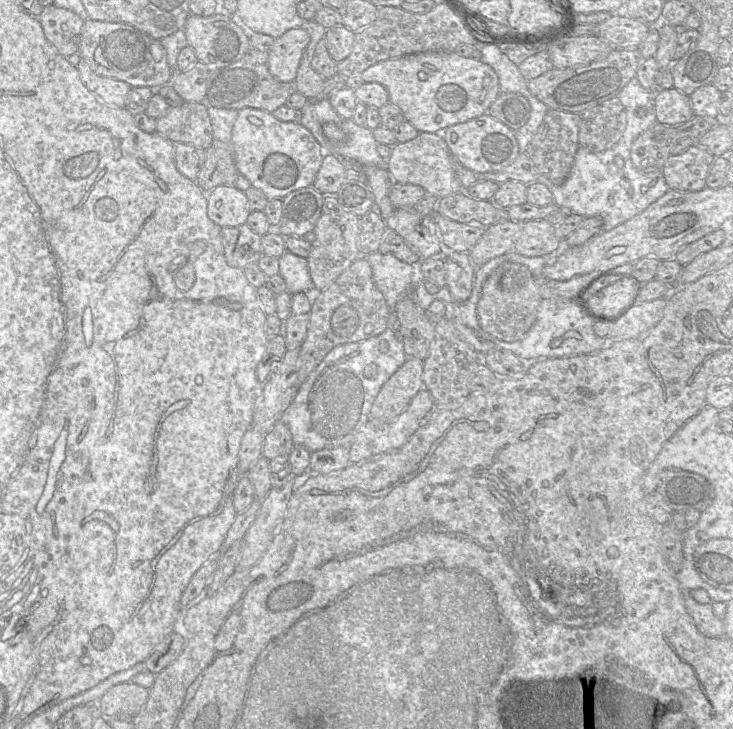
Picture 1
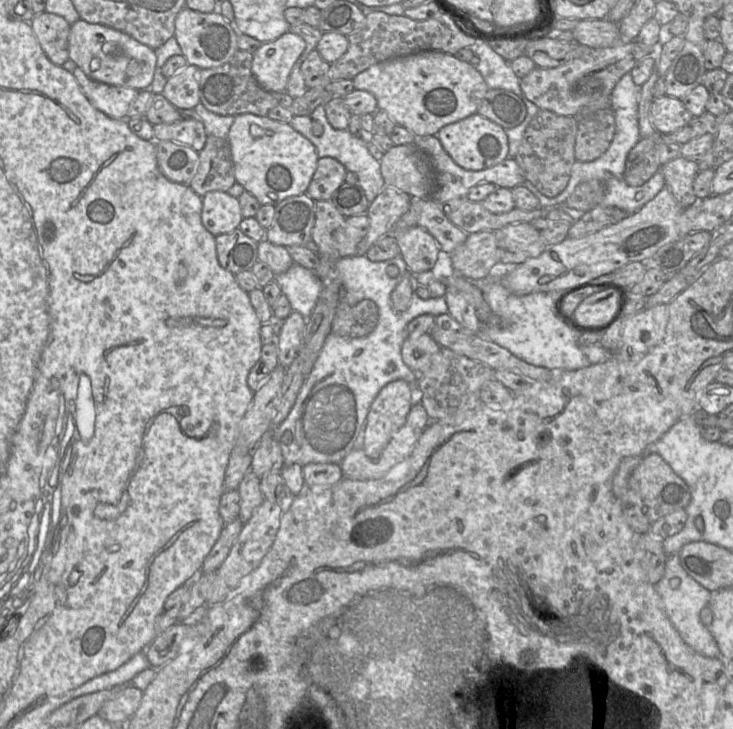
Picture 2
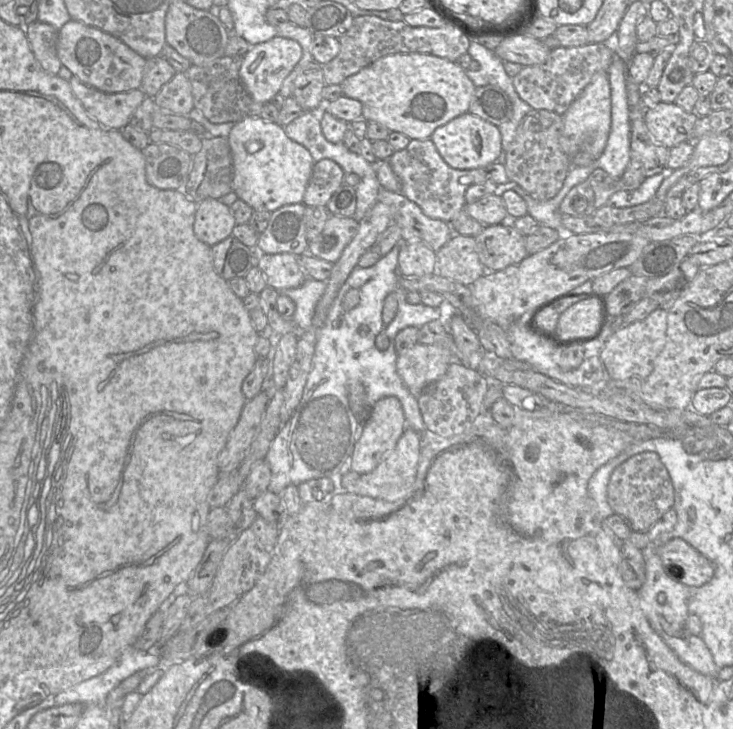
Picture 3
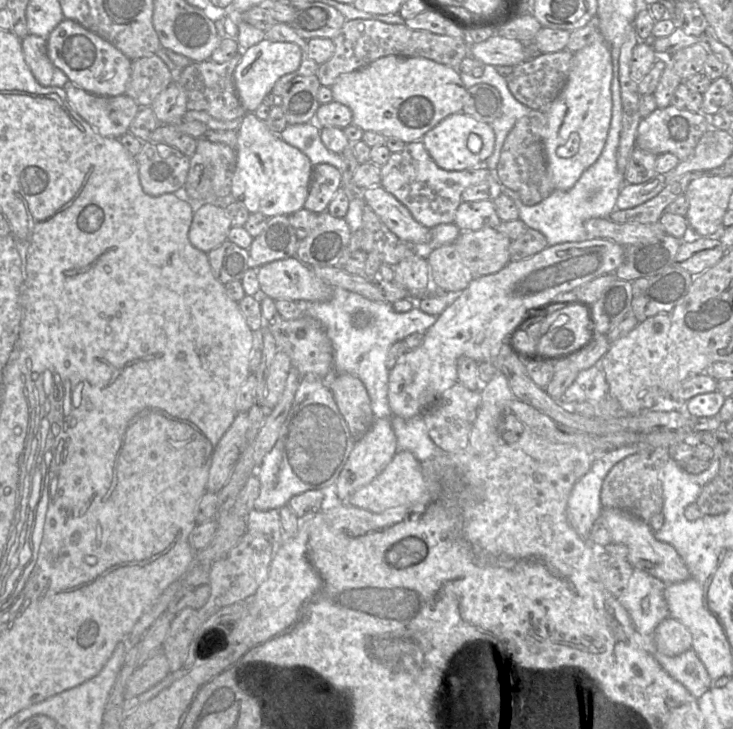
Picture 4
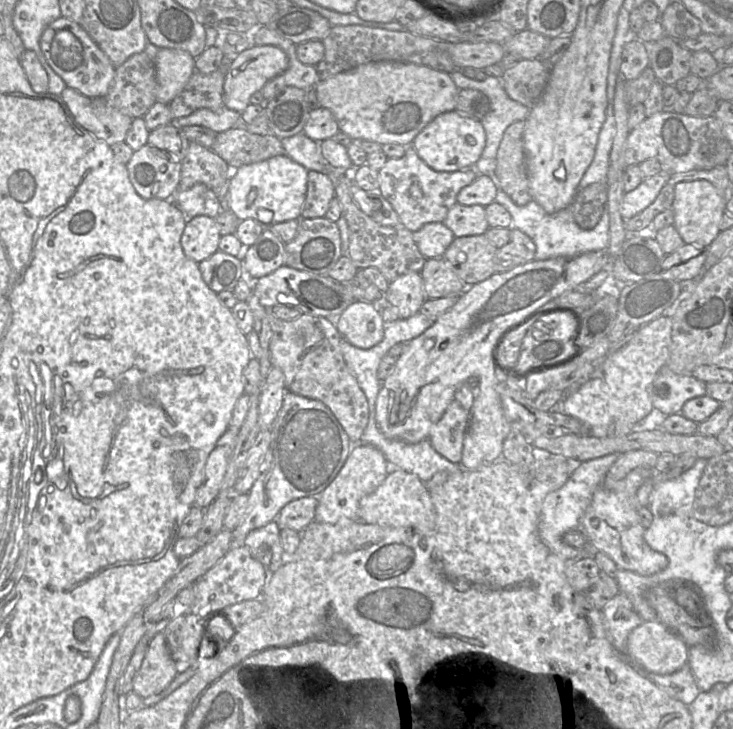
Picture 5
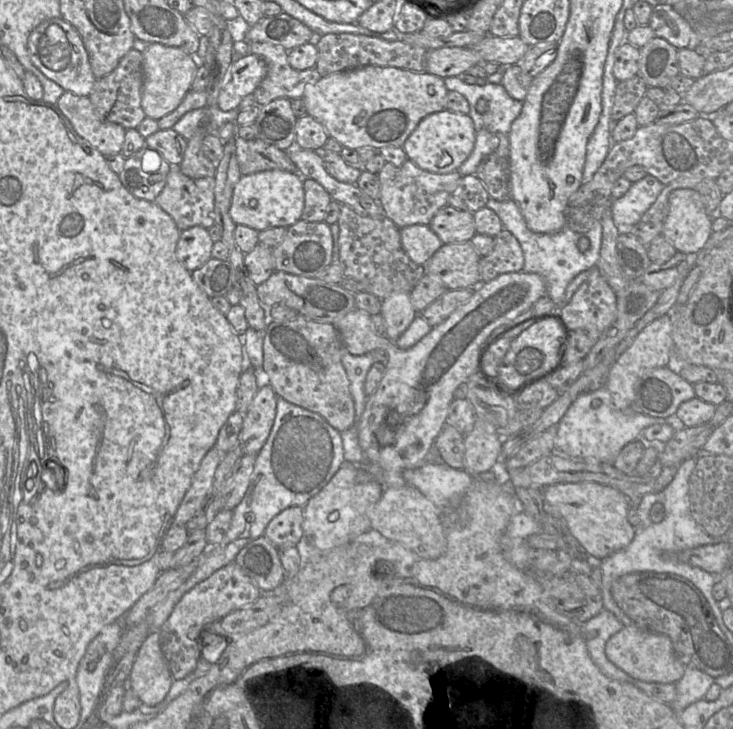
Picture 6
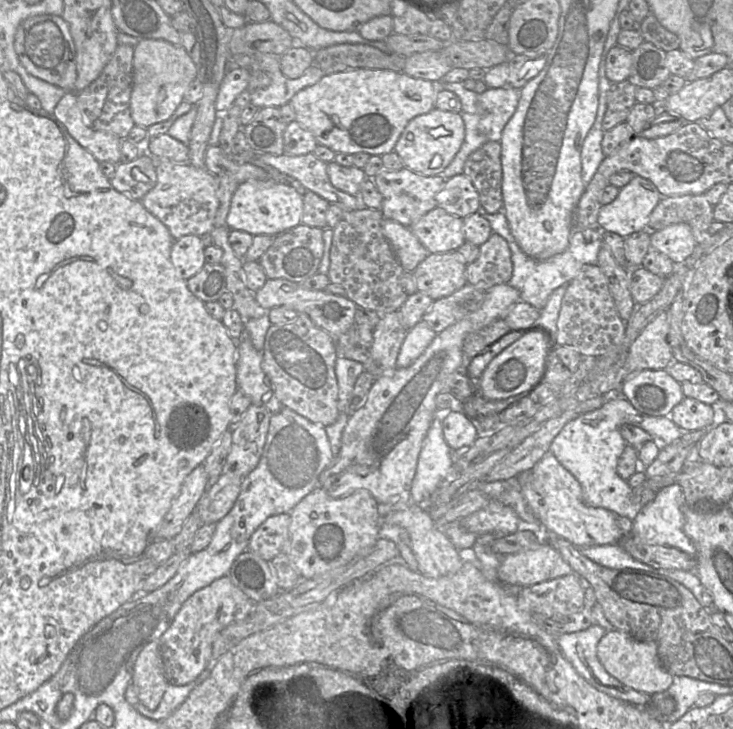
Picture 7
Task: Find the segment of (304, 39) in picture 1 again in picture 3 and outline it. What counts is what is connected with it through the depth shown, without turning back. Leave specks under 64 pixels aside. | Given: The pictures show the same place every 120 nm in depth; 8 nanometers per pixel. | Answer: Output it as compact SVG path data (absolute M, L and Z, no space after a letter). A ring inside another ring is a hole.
M274 37L269 41L253 45L244 55L239 76L251 97L265 104L279 93L285 78L295 68L302 57L301 45L293 39Z

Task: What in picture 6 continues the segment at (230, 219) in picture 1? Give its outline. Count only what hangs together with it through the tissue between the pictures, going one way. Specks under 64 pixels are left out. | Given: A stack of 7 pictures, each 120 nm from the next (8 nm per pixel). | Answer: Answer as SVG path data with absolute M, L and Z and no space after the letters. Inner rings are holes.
M190 227L180 233L176 257L189 272L193 272L211 258L213 244L207 229Z

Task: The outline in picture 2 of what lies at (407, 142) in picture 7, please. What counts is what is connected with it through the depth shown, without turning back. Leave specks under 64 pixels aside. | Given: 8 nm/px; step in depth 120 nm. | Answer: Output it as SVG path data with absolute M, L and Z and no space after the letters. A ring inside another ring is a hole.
M477 112L443 126L436 137L455 163L467 170L483 170L508 157L509 144L505 129Z

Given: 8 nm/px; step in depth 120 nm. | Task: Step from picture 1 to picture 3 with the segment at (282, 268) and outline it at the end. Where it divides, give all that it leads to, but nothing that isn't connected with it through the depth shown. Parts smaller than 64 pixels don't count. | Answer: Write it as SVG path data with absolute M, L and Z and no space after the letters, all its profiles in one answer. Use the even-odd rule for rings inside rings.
M306 277L299 287L280 292L289 297L295 305L291 321L295 324L298 333L304 333L310 328L315 306L323 295L325 287L325 281Z

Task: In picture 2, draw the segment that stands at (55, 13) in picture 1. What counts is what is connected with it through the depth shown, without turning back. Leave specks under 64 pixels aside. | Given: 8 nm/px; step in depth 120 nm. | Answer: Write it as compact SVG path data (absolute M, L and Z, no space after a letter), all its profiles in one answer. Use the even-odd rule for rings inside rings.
M46 11L36 15L29 23L48 59L55 65L62 66L69 59L71 24L60 15Z

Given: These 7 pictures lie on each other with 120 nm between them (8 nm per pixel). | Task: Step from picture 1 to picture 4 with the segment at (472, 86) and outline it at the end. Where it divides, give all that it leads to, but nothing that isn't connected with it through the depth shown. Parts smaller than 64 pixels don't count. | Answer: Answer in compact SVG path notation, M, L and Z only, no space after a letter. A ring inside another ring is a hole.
M388 55L358 70L342 74L330 88L333 100L351 109L352 124L363 131L375 131L386 138L398 138L407 144L421 140L426 132L447 116L462 112L468 89L464 86L458 69L424 57Z

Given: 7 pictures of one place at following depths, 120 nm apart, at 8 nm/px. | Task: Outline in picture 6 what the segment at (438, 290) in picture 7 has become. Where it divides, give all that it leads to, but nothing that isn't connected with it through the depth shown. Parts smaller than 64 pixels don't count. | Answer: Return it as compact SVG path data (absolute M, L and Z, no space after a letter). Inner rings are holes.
M471 241L443 244L424 265L425 272L440 280L448 290L476 288L480 283L479 262L481 256Z

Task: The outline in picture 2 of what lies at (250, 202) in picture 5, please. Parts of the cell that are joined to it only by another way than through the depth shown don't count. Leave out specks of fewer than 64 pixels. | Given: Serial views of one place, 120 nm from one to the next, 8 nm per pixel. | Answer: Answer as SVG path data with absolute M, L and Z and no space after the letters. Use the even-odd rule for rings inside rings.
M240 114L230 128L228 143L236 182L261 205L276 206L288 197L306 193L319 157L313 143L289 123L272 120L267 115Z

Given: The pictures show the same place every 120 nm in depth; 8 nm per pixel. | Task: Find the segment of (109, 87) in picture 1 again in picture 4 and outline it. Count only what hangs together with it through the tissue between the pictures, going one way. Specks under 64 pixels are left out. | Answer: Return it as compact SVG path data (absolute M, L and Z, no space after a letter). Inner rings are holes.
M70 80L63 88L74 111L105 137L119 138L129 132L129 126L141 108L125 94L95 95Z

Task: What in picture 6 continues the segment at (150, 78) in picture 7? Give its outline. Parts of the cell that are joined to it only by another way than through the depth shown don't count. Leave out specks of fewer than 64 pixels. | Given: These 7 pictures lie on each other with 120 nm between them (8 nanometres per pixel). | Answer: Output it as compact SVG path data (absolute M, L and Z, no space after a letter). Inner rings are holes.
M149 43L143 55L141 107L146 117L159 120L174 111L191 89L199 61L185 50L160 43Z

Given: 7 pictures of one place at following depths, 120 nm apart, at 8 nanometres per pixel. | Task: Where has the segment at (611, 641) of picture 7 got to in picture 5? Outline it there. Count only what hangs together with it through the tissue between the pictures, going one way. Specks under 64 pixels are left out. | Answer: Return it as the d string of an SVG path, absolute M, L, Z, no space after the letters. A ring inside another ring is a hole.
M645 621L630 632L626 655L621 656L633 662L645 673L672 674L688 664L689 647L661 622Z

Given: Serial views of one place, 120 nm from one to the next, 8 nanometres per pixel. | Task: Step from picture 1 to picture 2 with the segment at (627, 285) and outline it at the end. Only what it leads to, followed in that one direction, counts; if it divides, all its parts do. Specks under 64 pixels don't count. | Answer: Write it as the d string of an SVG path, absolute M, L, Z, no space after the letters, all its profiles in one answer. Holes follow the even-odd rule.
M607 287L588 296L573 312L573 325L590 331L602 328L613 317L618 299L618 292Z

